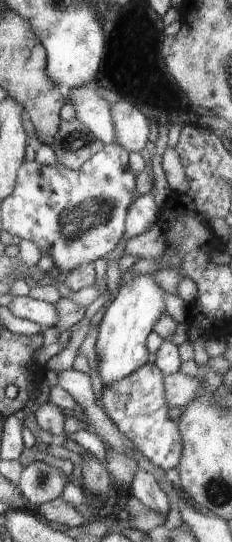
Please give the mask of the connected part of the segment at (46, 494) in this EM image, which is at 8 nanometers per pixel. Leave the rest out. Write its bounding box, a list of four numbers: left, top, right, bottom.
[17,461,65,510]

